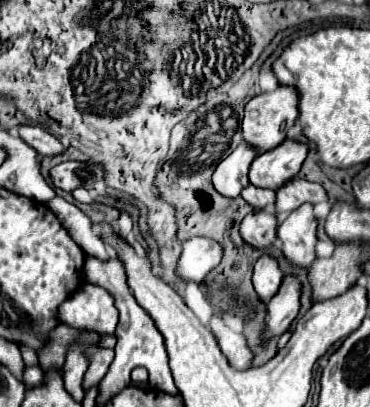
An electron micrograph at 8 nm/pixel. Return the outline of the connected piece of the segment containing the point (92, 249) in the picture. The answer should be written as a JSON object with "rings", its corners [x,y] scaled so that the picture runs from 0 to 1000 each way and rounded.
{"rings":[[[146,482],[135,496],[124,496],[124,506],[157,531],[168,555],[178,555],[184,575],[200,585],[200,595],[211,595],[211,604],[222,604],[232,624],[270,629],[281,644],[297,639],[297,619],[286,614],[286,604],[276,604],[265,575],[254,575],[254,555],[243,536],[211,506],[178,496],[162,482]]]}

